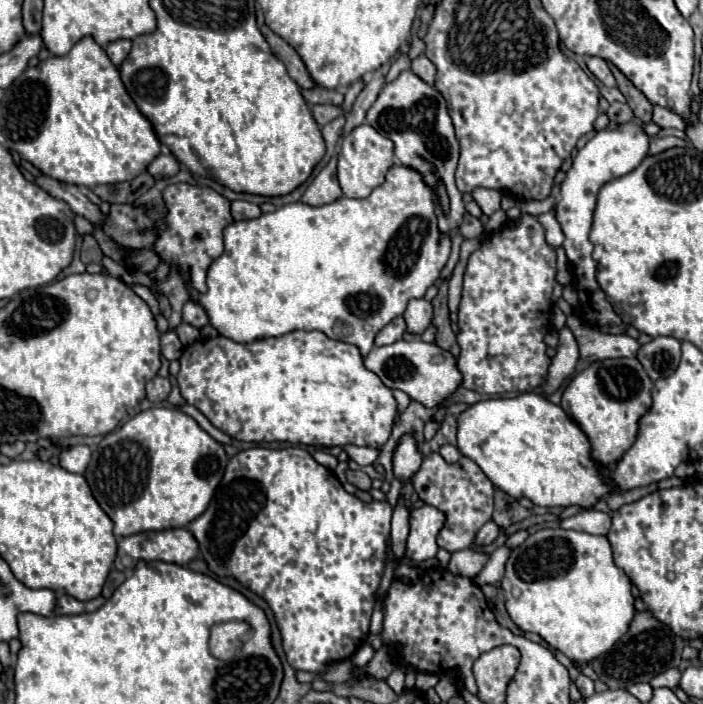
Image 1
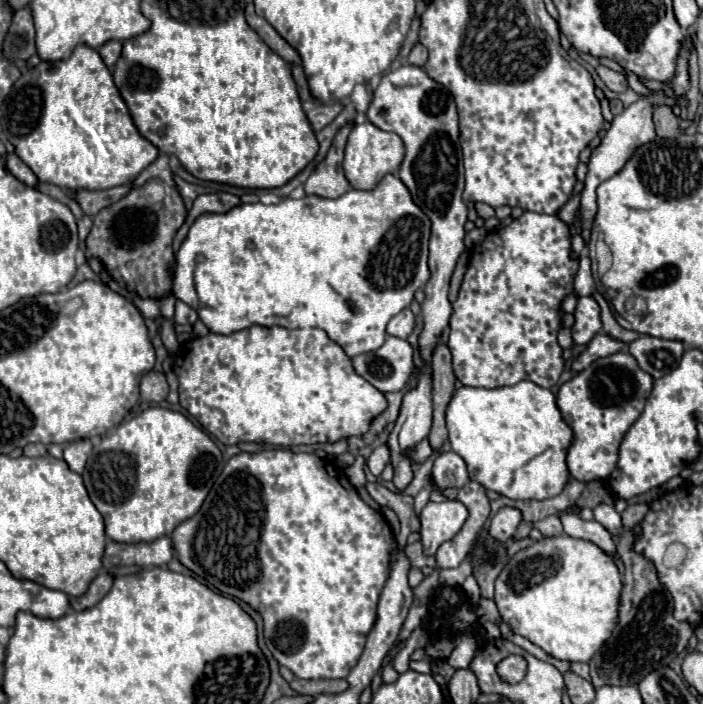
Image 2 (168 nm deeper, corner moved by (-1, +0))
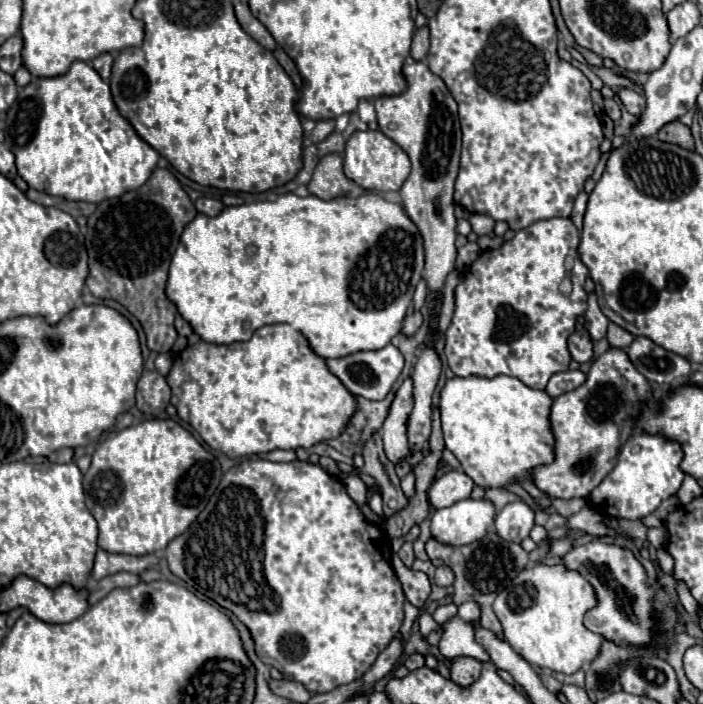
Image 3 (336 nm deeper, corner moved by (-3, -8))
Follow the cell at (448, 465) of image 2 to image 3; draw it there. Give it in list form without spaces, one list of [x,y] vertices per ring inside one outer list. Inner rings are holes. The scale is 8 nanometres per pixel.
[[[448,470],[432,482],[428,498],[434,508],[446,508],[460,500],[470,498],[472,488],[474,488],[472,478],[468,478],[462,470]]]

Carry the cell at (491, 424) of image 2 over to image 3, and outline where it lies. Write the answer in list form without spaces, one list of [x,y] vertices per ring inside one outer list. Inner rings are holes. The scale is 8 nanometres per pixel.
[[[496,376],[496,378],[452,378],[446,380],[440,392],[440,416],[446,448],[458,458],[462,470],[474,480],[476,486],[488,490],[502,490],[508,484],[516,484],[520,480],[530,480],[530,474],[538,466],[546,466],[554,462],[554,432],[550,422],[550,406],[552,398],[542,392],[526,386],[518,378],[512,376]]]

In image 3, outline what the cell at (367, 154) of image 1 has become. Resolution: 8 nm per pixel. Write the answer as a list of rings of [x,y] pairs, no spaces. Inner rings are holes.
[[[380,130],[354,132],[346,142],[344,174],[364,190],[376,190],[376,192],[400,190],[400,186],[410,174],[410,160],[408,154]]]

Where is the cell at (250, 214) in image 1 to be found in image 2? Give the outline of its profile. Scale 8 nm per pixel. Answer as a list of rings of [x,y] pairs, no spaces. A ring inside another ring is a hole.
[[[216,192],[216,194],[202,194],[194,200],[194,206],[190,210],[190,218],[198,218],[204,212],[228,212],[230,208],[238,206],[240,200],[234,194],[228,192]]]

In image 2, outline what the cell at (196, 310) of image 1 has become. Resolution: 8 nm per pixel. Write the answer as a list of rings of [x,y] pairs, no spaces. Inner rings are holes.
[[[176,300],[176,312],[174,312],[174,322],[176,324],[194,324],[198,320],[196,310],[192,310],[188,304]]]

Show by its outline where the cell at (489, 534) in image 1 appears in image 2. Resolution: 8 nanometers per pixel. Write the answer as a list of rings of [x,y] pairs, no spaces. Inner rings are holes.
[[[504,506],[494,514],[494,518],[490,522],[490,534],[496,540],[510,540],[520,522],[522,522],[522,512],[518,508]]]

